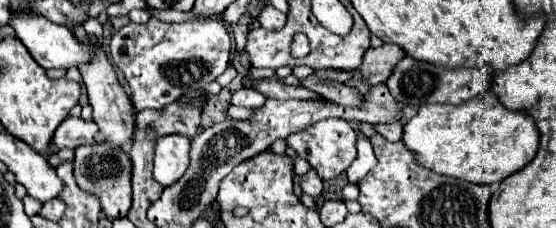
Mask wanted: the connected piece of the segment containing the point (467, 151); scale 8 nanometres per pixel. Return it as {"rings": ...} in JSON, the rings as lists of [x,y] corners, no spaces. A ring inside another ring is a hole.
{"rings":[[[484,91],[462,105],[424,103],[404,125],[402,143],[416,153],[420,165],[440,175],[492,185],[520,171],[536,157],[540,131],[526,111],[508,109],[500,105],[492,91]]]}

